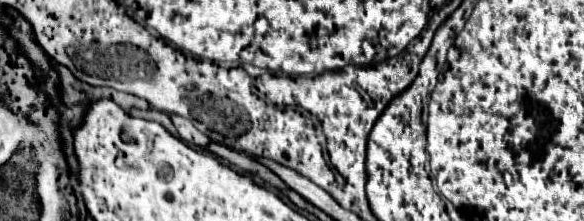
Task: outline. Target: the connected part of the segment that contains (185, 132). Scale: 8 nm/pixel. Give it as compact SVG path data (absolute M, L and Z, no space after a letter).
M170 115L170 119L172 119L172 123L174 123L174 127L176 127L176 131L178 131L178 135L180 135L182 141L192 143L192 145L198 145L198 147L206 147L206 145L212 143L204 133L200 133L200 131L192 125L190 119L180 117L180 115Z

